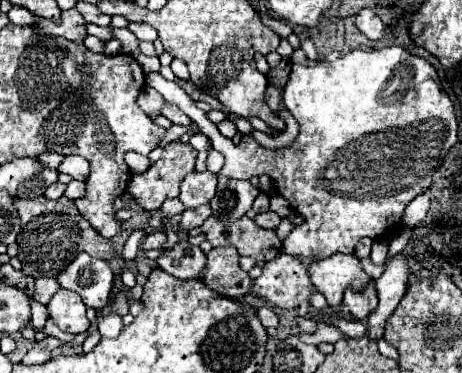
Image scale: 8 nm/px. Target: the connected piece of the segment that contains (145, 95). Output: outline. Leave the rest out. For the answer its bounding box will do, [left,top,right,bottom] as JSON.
[138,87,166,115]

